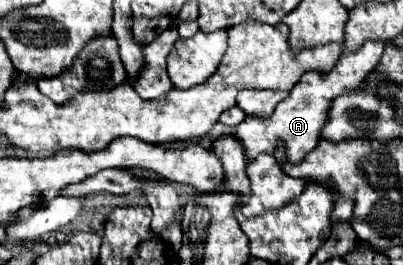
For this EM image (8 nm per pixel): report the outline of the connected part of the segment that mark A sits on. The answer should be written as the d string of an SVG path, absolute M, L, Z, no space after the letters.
M371 41L365 43L357 51L345 51L331 71L327 71L327 73L307 71L307 75L301 77L301 81L293 87L293 91L287 95L287 99L275 107L273 115L269 115L265 119L245 117L243 123L237 125L237 131L233 135L245 151L245 159L251 163L259 153L273 155L277 151L277 147L283 147L287 163L289 165L299 163L311 149L317 147L319 133L327 121L329 103L337 95L345 93L347 89L361 87L361 83L365 83L365 77L377 67L381 53L383 53L383 43L371 43Z

